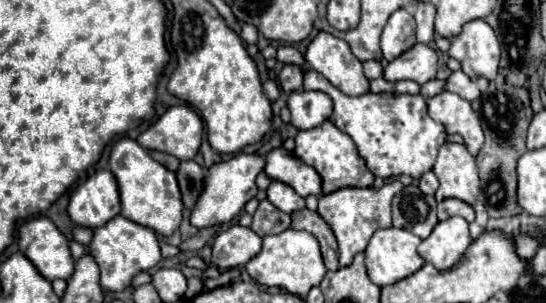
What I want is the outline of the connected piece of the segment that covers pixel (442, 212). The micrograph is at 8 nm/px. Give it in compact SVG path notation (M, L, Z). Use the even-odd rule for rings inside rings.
M447 198L447 200L437 204L437 216L439 216L439 220L447 220L451 216L463 216L467 222L473 222L475 220L475 210L469 204L465 204L463 200Z

